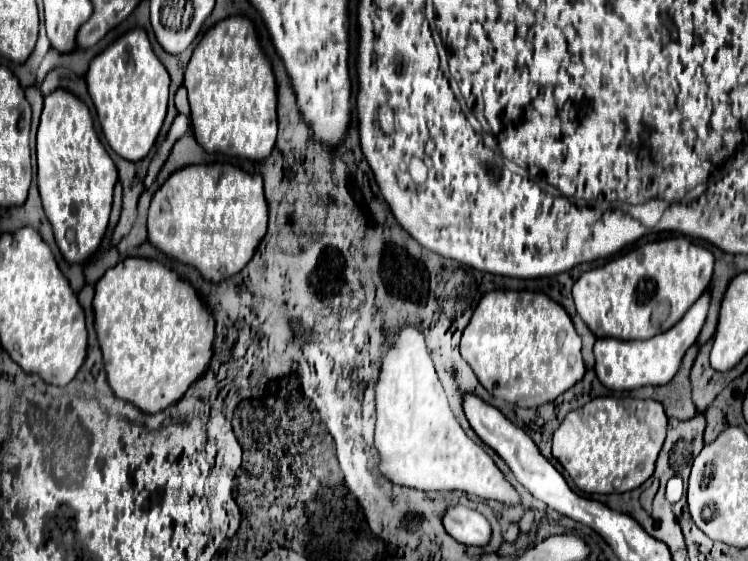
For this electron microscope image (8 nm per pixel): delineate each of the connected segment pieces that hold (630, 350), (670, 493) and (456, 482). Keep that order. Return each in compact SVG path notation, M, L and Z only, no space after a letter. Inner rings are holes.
M710 289L702 293L702 297L688 309L688 313L682 317L682 321L678 321L678 325L674 325L666 333L654 335L654 339L646 339L646 341L618 341L610 337L598 339L594 343L594 355L596 355L594 369L602 385L612 391L630 391L644 385L666 385L668 381L672 381L674 373L678 373L682 365L682 357L686 349L698 339L702 331L708 305L710 305Z
M672 477L668 481L668 485L666 485L666 499L674 505L674 503L680 501L680 497L682 497L682 479L680 477Z
M404 327L398 335L396 345L386 353L382 363L382 373L376 383L376 447L380 451L380 471L384 477L388 477L392 483L416 487L422 491L464 491L468 495L480 497L480 499L494 499L504 505L518 505L520 495L514 489L514 485L504 477L504 473L498 469L498 465L492 461L492 457L486 453L484 447L474 443L460 423L456 421L454 413L450 411L446 393L438 381L438 375L434 371L434 363L428 355L424 337L414 327Z

